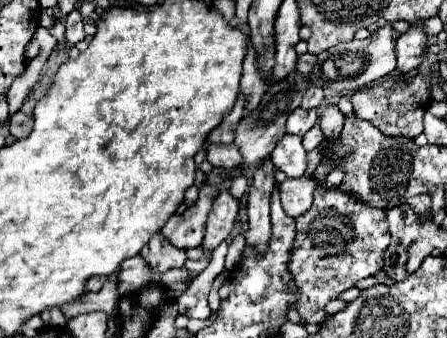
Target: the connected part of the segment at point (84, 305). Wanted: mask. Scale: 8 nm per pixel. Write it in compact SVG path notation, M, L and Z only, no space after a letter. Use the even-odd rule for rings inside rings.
M107 279L99 293L85 293L79 301L63 305L61 311L65 313L67 319L71 319L75 315L81 315L81 313L89 313L89 311L103 311L109 317L115 317L117 297L119 297L117 283L113 279Z

